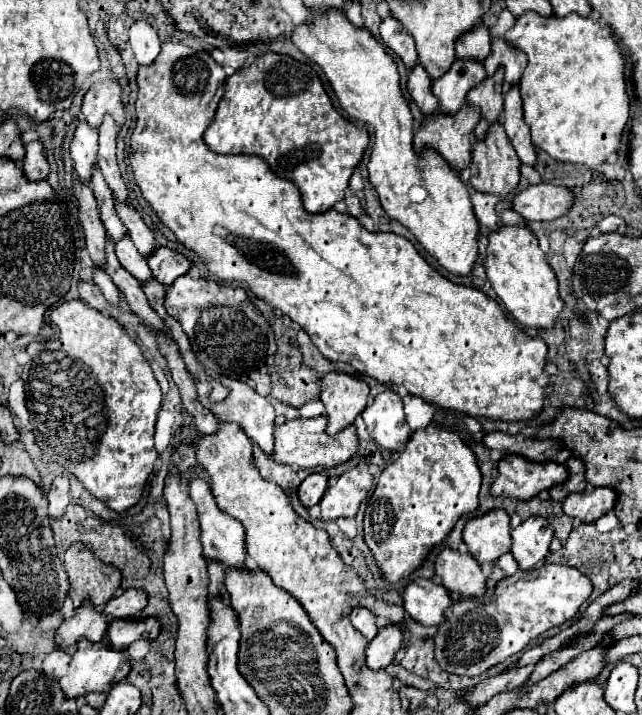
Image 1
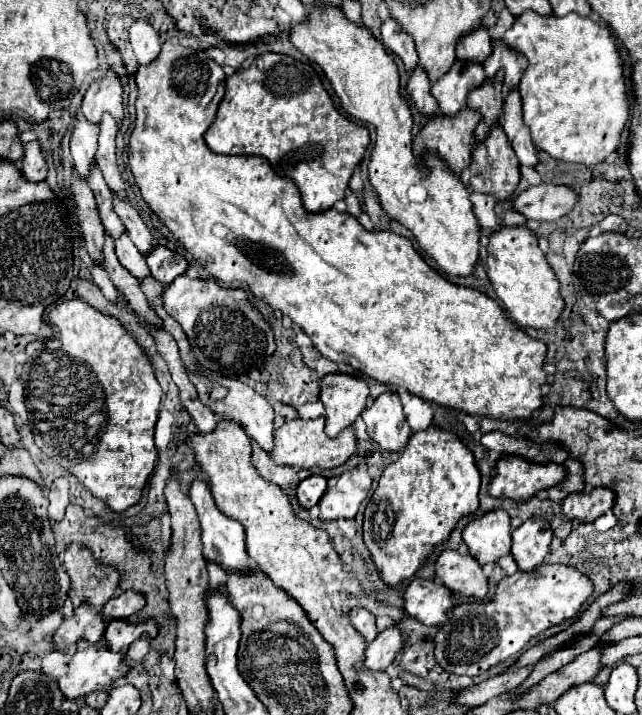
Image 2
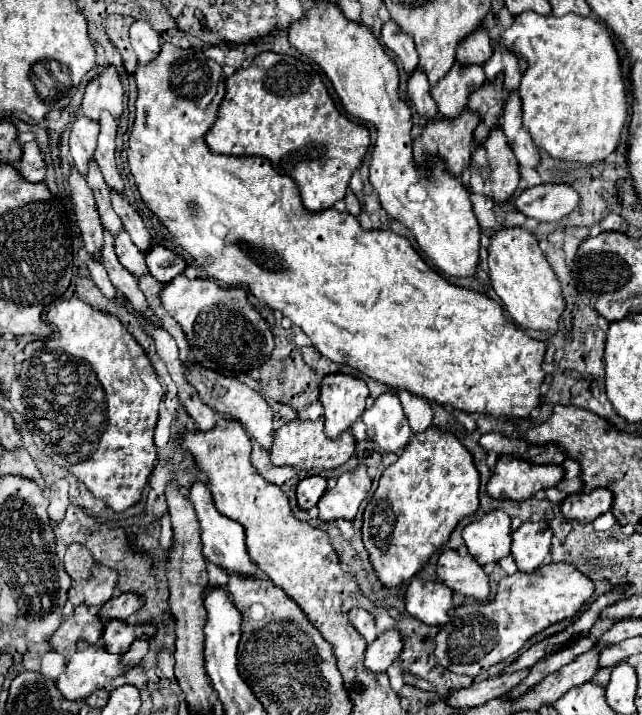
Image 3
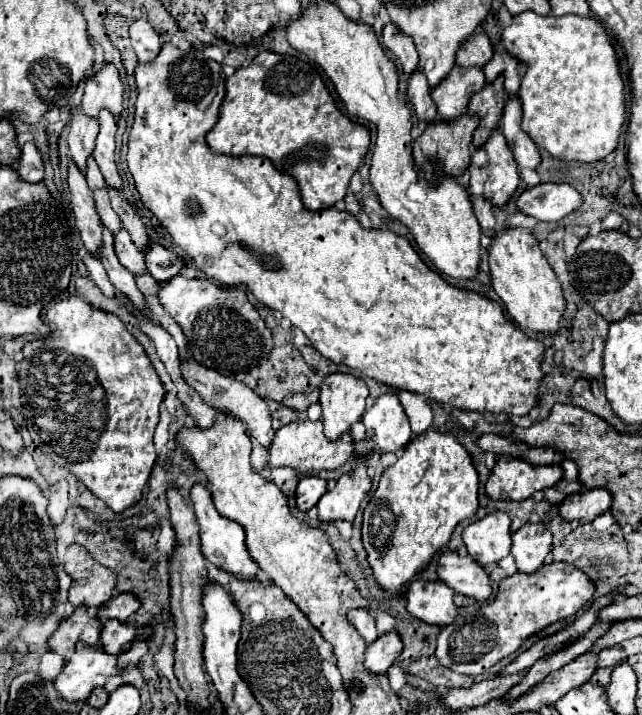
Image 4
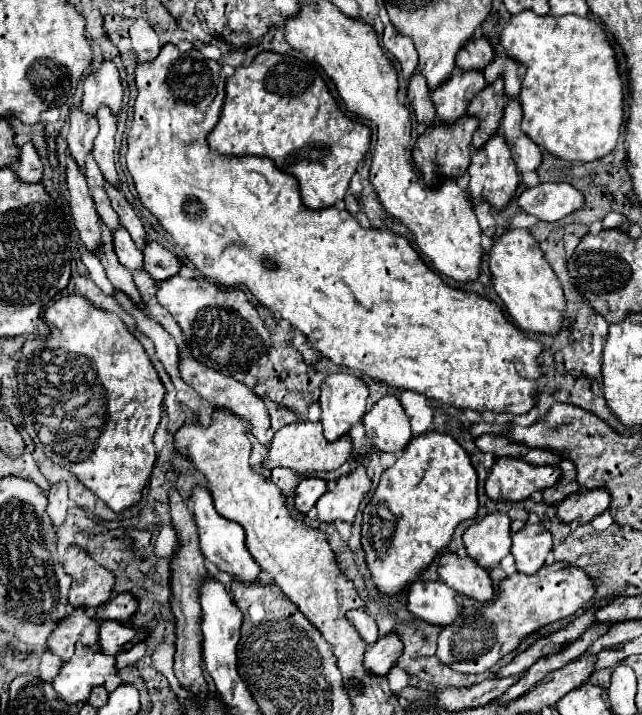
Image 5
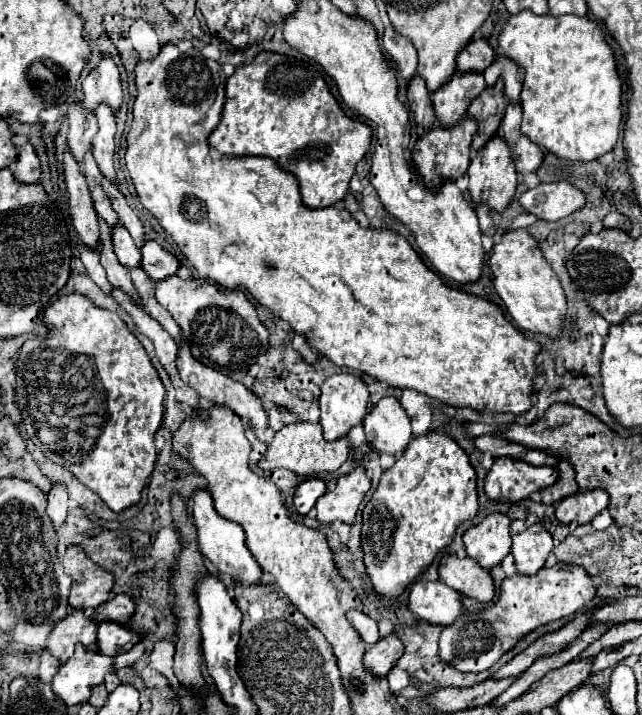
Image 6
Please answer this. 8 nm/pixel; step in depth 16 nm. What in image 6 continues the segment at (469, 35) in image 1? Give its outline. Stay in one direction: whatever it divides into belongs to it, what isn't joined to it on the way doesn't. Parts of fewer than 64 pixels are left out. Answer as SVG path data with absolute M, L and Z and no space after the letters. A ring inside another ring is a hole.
M472 38L456 56L456 66L462 72L468 72L468 70L484 72L484 68L492 64L492 58L494 58L494 50L486 42L486 38L478 38L478 40Z

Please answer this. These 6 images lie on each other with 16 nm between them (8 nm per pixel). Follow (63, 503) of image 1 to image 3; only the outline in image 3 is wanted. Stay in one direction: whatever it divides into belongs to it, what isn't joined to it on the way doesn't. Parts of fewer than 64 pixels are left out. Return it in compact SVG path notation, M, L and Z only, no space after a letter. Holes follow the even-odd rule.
M60 478L50 486L48 500L50 500L50 506L48 506L50 520L60 522L64 518L68 504L70 504L70 500L68 500L68 480L66 478Z

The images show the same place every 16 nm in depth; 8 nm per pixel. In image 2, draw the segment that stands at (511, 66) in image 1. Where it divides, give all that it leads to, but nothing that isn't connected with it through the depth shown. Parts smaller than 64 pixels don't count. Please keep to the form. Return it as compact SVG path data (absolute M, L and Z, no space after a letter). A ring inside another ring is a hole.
M494 40L492 42L492 54L488 56L488 60L484 60L486 76L492 78L500 68L506 72L504 82L510 88L514 88L514 86L518 86L518 82L522 78L522 72L526 68L526 58L520 52L508 48L502 40Z

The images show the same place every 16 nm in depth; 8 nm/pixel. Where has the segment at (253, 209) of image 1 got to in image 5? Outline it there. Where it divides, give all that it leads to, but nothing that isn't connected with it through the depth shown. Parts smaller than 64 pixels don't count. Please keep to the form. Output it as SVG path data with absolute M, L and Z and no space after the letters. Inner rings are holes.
M164 44L160 54L154 60L136 66L136 86L138 86L138 98L134 104L134 122L132 122L132 128L128 134L128 152L126 152L128 170L134 178L134 186L140 194L142 204L158 218L158 222L166 228L166 232L172 236L172 240L186 252L190 262L206 278L212 278L226 288L250 290L262 306L266 306L272 312L278 312L282 318L290 320L290 324L294 328L298 328L306 334L306 338L310 340L314 350L318 350L324 358L332 360L338 366L348 366L348 368L360 370L362 374L366 374L378 382L384 382L392 388L420 392L430 400L438 400L442 404L462 408L462 410L466 410L466 408L476 410L476 412L490 410L494 414L500 414L500 412L528 414L530 412L530 408L534 406L534 398L538 394L538 378L542 376L538 356L542 354L544 346L542 346L542 342L528 338L520 328L516 328L512 322L508 322L502 314L502 308L496 302L490 302L474 292L458 290L458 288L444 284L444 280L422 262L418 252L410 246L410 242L404 236L398 236L390 230L374 230L374 228L366 230L358 224L358 220L350 212L338 210L334 206L324 208L324 210L306 208L300 200L300 190L298 190L296 178L286 172L280 172L272 164L272 160L260 158L260 156L238 156L238 158L236 156L212 156L206 136L218 124L220 110L224 104L224 74L222 74L222 66L218 62L204 58L202 52L196 48L182 52L174 44Z

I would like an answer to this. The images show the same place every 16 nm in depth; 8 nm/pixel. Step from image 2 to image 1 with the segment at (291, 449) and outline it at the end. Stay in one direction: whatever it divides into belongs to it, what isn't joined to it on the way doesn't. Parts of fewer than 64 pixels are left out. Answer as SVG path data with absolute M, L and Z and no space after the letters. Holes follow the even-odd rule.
M326 416L318 418L296 418L290 420L274 430L274 460L280 464L288 466L298 466L298 468L312 468L312 470L326 470L338 464L344 464L346 460L352 458L352 454L358 450L358 436L356 436L356 426L350 424L344 428L344 432L338 432L336 436L326 434Z

